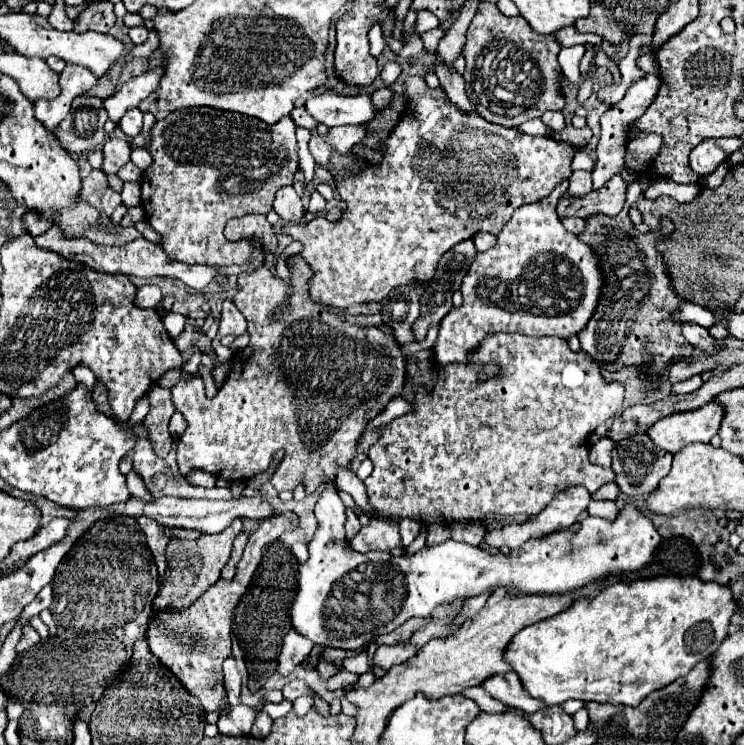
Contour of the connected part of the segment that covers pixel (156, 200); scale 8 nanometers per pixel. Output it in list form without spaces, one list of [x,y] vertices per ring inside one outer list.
[[[187,107],[169,113],[163,121],[157,121],[151,135],[151,167],[143,173],[141,183],[141,205],[145,219],[163,237],[163,251],[169,259],[183,261],[187,265],[241,265],[247,263],[253,249],[245,243],[227,241],[223,235],[225,223],[233,217],[249,213],[267,215],[273,209],[275,193],[293,183],[299,169],[295,123],[291,117],[281,119],[275,125],[267,125],[255,117],[241,113],[217,111],[211,107]]]

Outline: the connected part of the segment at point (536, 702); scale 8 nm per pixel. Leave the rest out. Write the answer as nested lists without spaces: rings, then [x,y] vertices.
[[[513,671],[505,675],[493,675],[481,687],[495,699],[501,699],[503,703],[521,709],[525,713],[533,713],[539,711],[541,707],[547,707],[545,703],[541,703],[541,699],[533,699],[531,695],[525,695],[521,687],[521,679],[517,679],[517,673]]]

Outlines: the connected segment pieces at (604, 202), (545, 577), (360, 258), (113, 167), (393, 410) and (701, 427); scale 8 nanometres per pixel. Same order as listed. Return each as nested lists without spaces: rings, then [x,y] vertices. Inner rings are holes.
[[[613,175],[599,191],[591,191],[581,199],[559,199],[557,205],[557,217],[581,217],[587,219],[589,215],[617,215],[625,205],[625,189],[627,183],[621,179],[621,175]]]
[[[329,483],[327,489],[321,493],[319,503],[315,505],[317,531],[309,543],[309,559],[299,567],[297,595],[291,607],[291,625],[297,633],[321,647],[335,649],[359,649],[373,635],[391,633],[409,617],[429,617],[437,605],[451,599],[475,597],[489,587],[507,587],[517,593],[565,593],[597,581],[605,575],[617,575],[619,571],[637,571],[651,561],[653,551],[661,543],[661,537],[653,523],[635,507],[627,507],[613,523],[601,517],[585,517],[573,523],[573,527],[557,531],[557,535],[549,535],[545,539],[531,539],[519,549],[513,549],[509,555],[489,555],[487,551],[471,547],[463,541],[447,539],[439,545],[423,547],[413,555],[395,557],[381,551],[353,551],[345,537],[345,511],[346,507],[339,499],[337,491],[331,489]]]
[[[407,77],[405,89],[409,111],[385,139],[383,163],[377,167],[369,165],[359,175],[337,183],[337,193],[347,203],[341,221],[327,223],[325,217],[317,217],[309,223],[283,227],[283,233],[305,245],[299,255],[315,271],[309,281],[311,297],[337,309],[347,309],[353,303],[381,301],[395,287],[413,281],[427,283],[445,251],[481,231],[499,235],[517,207],[547,197],[573,173],[571,159],[577,151],[575,147],[549,137],[523,135],[517,129],[493,125],[479,115],[465,115],[447,99],[441,87],[429,89],[421,77]]]
[[[117,137],[107,139],[103,145],[103,167],[101,167],[101,171],[105,175],[117,173],[129,161],[129,155],[131,155],[129,141],[117,139]]]
[[[395,397],[395,399],[391,399],[391,401],[387,403],[385,411],[375,417],[375,423],[377,423],[377,427],[383,427],[385,423],[391,423],[393,419],[397,419],[397,417],[409,413],[409,411],[413,411],[413,403],[409,403],[409,401],[403,399],[403,397]]]
[[[711,401],[705,407],[659,419],[657,423],[653,423],[653,427],[649,427],[647,435],[655,445],[675,453],[693,441],[709,443],[717,435],[723,417],[723,405]]]

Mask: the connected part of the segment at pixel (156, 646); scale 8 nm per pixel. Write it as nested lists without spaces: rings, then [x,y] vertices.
[[[281,513],[275,517],[269,517],[261,521],[259,529],[249,537],[243,561],[237,567],[237,575],[231,581],[219,579],[209,587],[193,605],[187,607],[187,611],[159,611],[155,617],[167,617],[165,621],[157,623],[153,627],[153,617],[147,625],[147,643],[151,653],[167,667],[181,685],[195,697],[199,697],[201,707],[205,713],[221,709],[221,703],[225,701],[223,691],[223,661],[231,655],[231,615],[237,607],[241,595],[245,593],[259,561],[261,561],[261,549],[281,537],[285,531],[291,531],[299,525],[299,519],[295,513]]]

